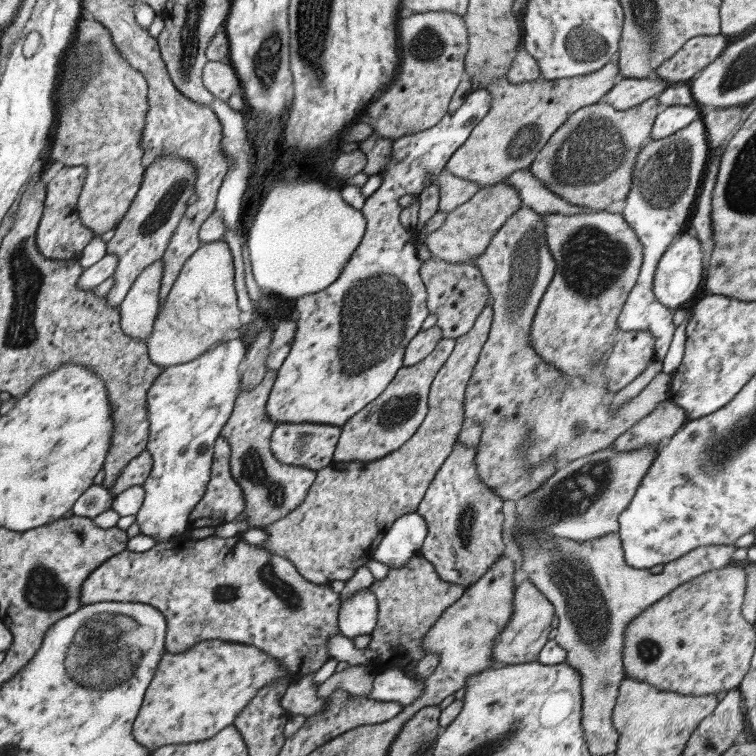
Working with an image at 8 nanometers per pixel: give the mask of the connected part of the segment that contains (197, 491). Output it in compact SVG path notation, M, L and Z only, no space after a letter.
M243 338L220 342L216 348L202 353L198 358L184 364L164 367L148 388L149 438L146 451L153 459L153 467L144 481L145 497L140 510L135 514L142 534L164 543L188 528L190 513L201 501L210 480L214 462L214 444L232 414L240 390L240 365L244 362L248 341Z

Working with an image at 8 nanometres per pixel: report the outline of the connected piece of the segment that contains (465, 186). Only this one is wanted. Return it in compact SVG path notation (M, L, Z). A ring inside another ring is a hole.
M446 168L440 170L440 175L436 180L438 180L438 185L440 186L440 208L438 208L438 211L446 214L465 204L480 190L480 187L473 182L446 172Z

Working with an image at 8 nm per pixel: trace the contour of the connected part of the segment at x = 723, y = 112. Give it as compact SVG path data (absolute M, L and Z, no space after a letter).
M740 106L708 110L703 121L707 130L707 140L712 150L714 148L718 150L733 136L735 130L740 126L743 111L744 109Z

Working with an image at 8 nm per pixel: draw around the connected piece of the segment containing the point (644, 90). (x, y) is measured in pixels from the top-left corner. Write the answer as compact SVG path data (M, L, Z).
M622 78L603 96L600 102L624 111L646 102L649 98L658 97L668 86L672 84L662 78L656 78L656 80Z

